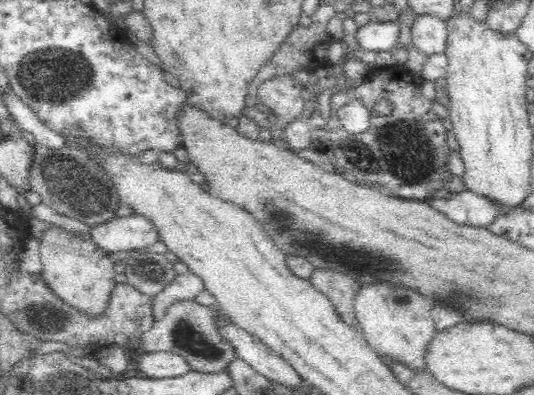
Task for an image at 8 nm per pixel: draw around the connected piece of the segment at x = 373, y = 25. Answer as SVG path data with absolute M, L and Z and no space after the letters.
M370 20L368 24L358 28L357 43L365 51L391 51L400 40L400 23Z

